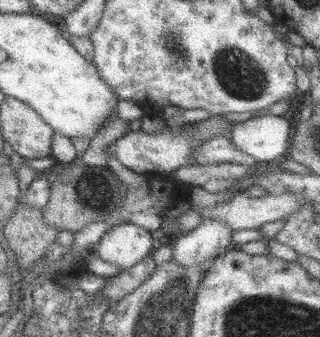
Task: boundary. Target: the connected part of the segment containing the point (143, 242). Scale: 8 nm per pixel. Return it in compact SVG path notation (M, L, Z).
M122 223L114 227L103 236L103 239L98 244L99 258L113 263L121 271L137 265L143 258L149 257L154 250L152 231L132 223Z

